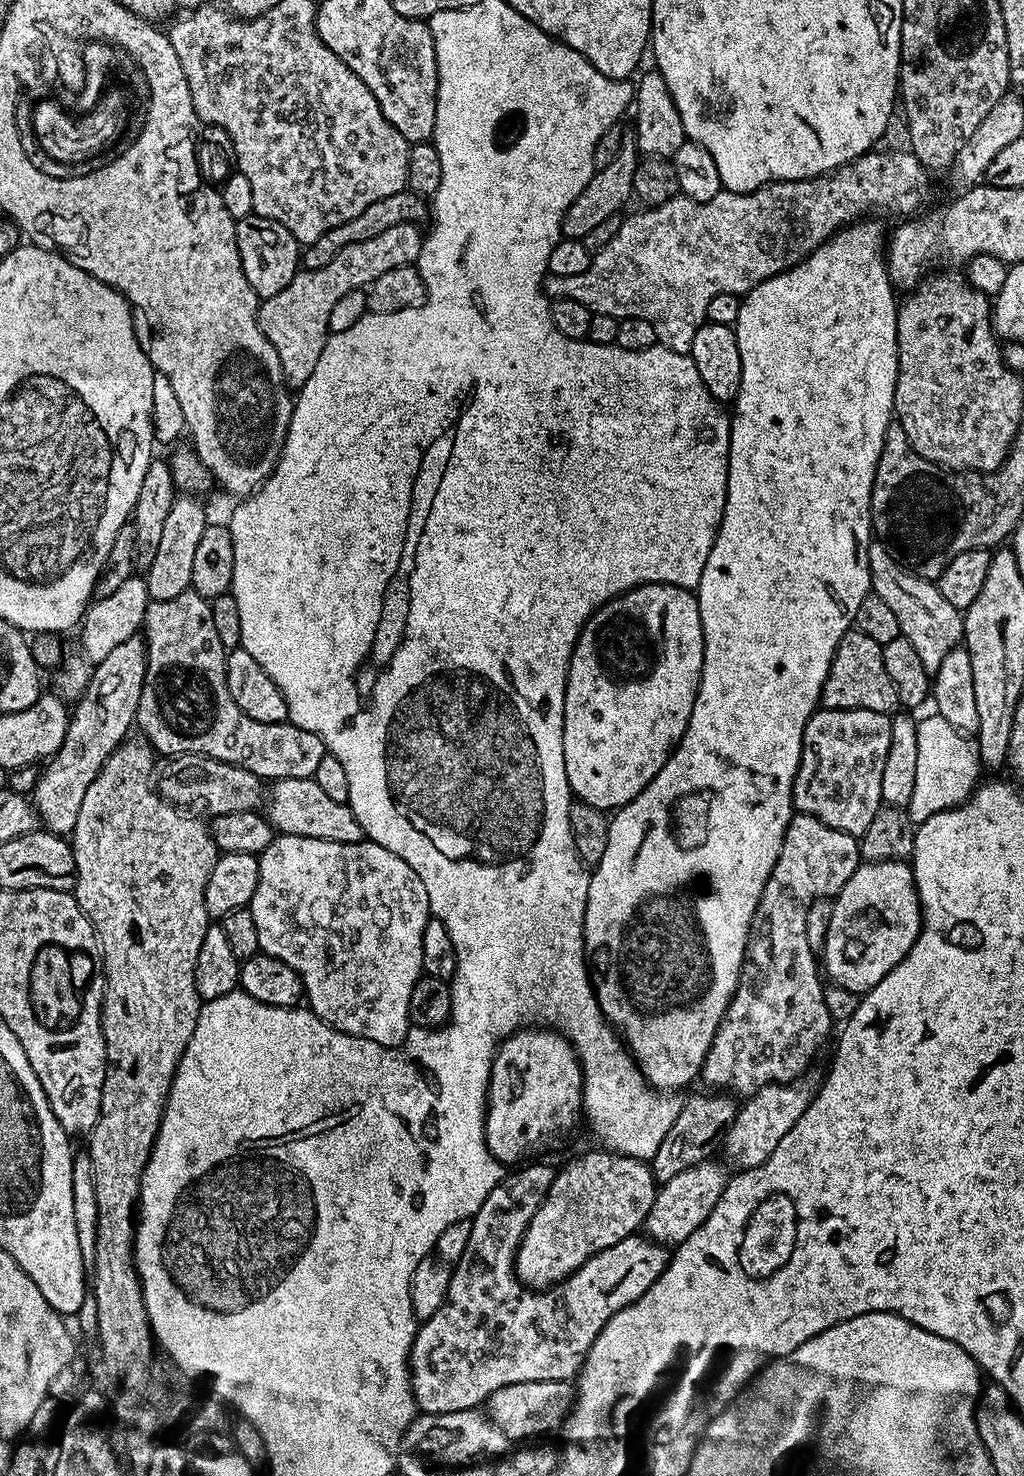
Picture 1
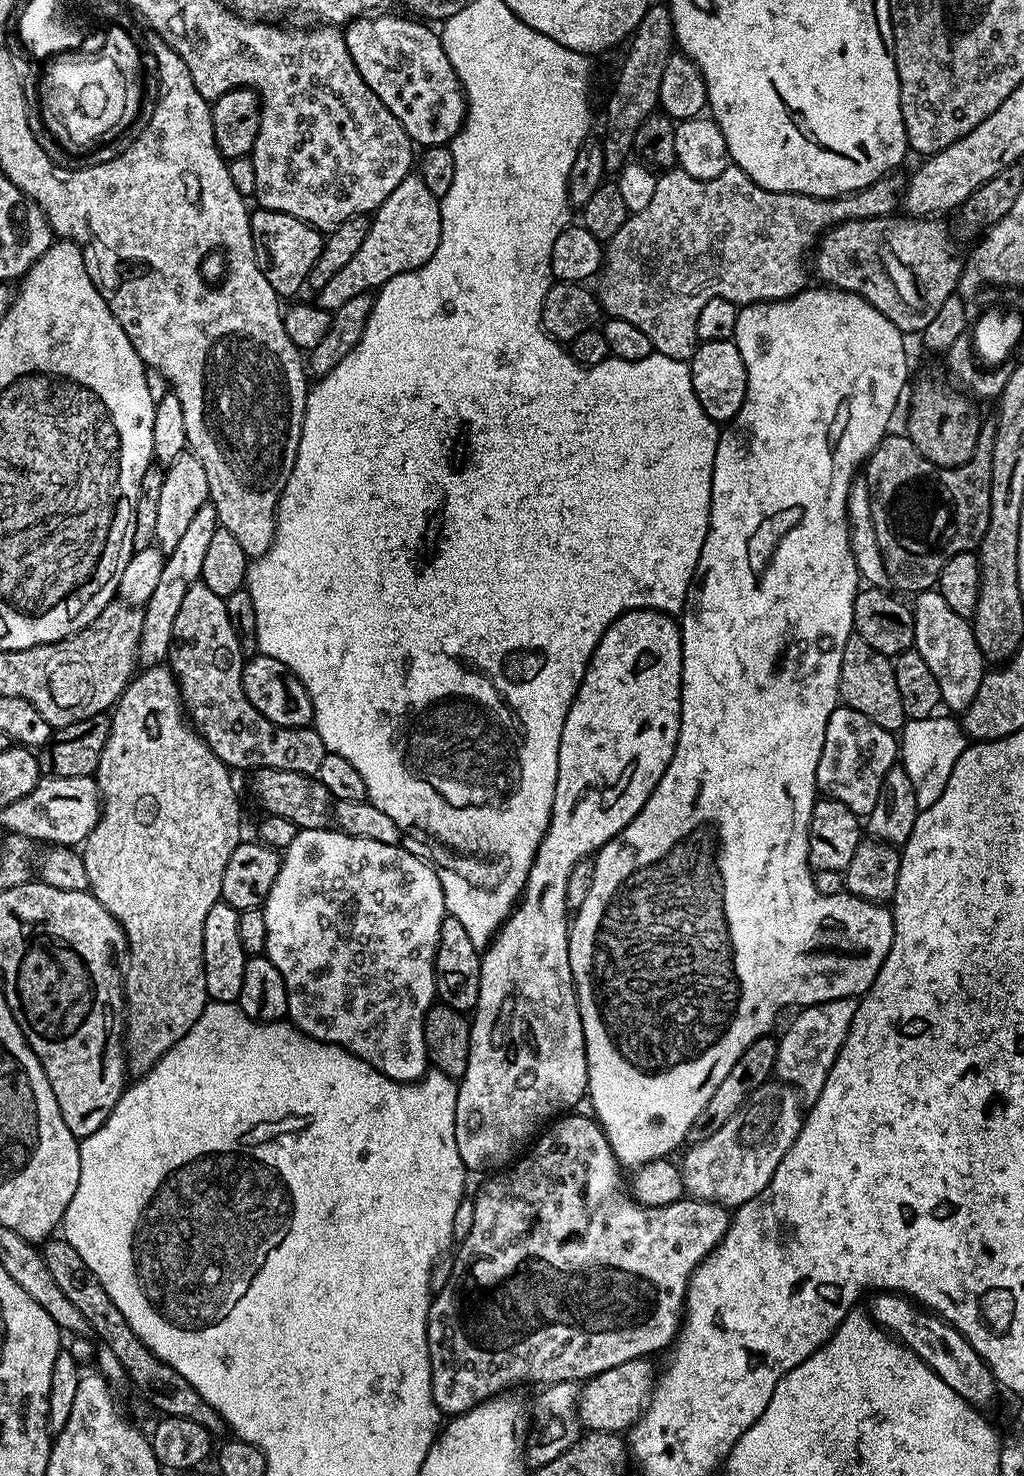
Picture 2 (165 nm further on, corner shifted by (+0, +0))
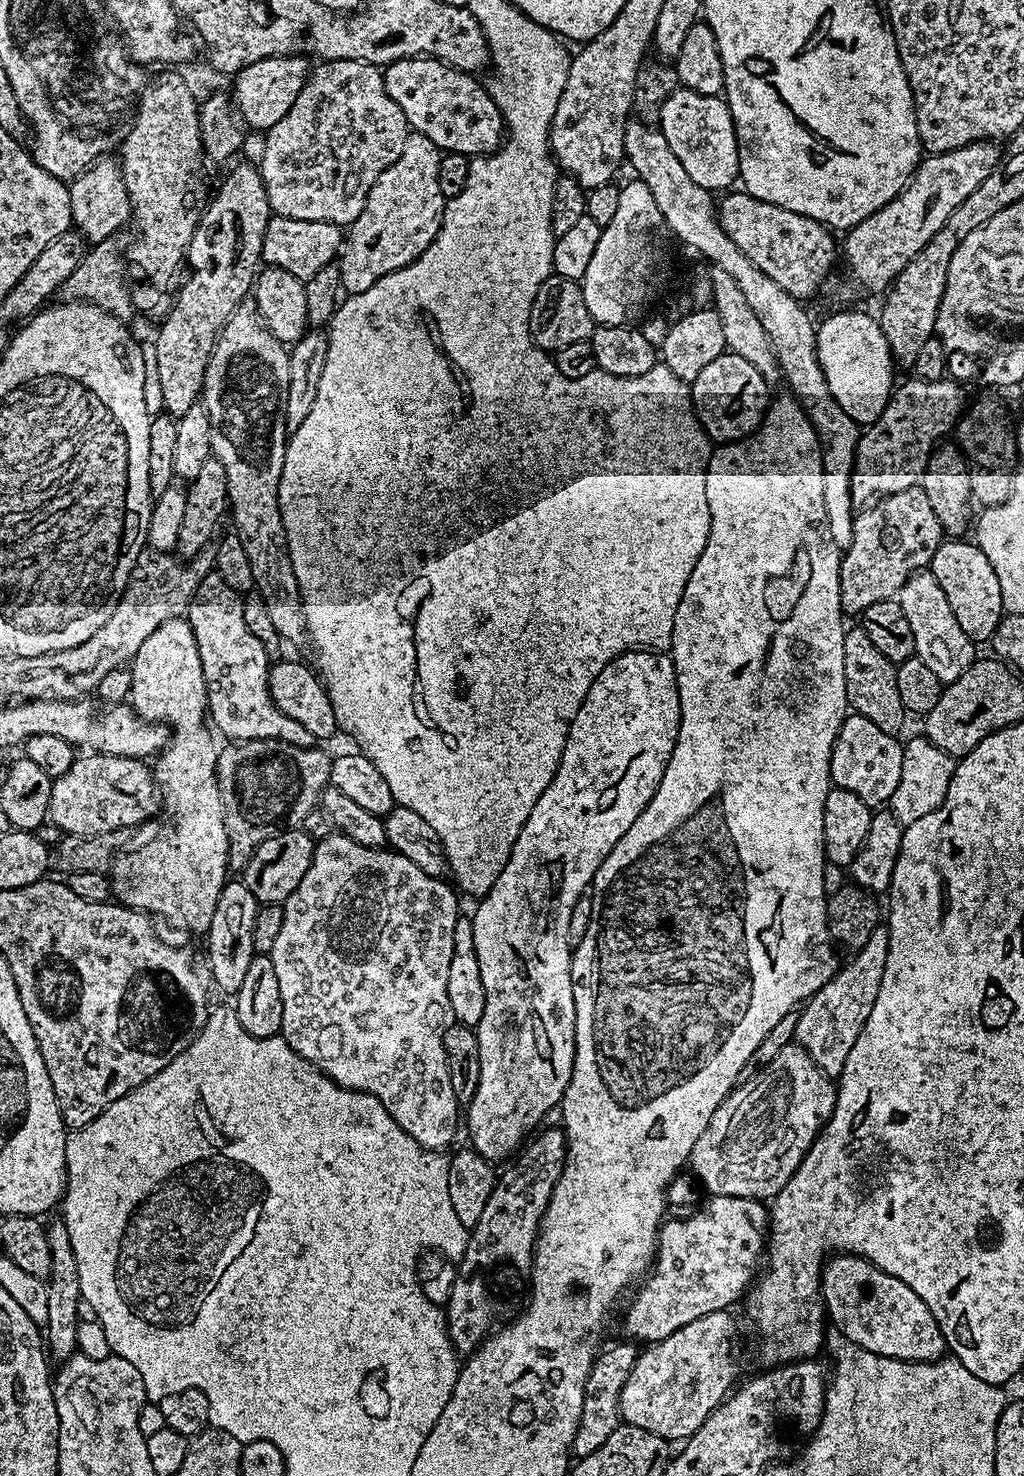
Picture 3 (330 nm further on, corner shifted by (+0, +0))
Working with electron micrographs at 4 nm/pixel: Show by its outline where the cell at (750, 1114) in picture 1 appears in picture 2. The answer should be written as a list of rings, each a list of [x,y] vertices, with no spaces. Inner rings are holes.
[[[836,1000],[810,1004],[799,1009],[800,1012],[792,1020],[792,1025],[778,1040],[778,1058],[775,1075],[783,1083],[791,1084],[805,1101],[811,1102],[822,1094],[822,1086],[826,1086],[826,1078],[830,1074],[830,1066],[838,1058],[842,1046],[846,1042],[846,1034],[850,1034],[850,1022],[854,1022],[857,1001]]]

